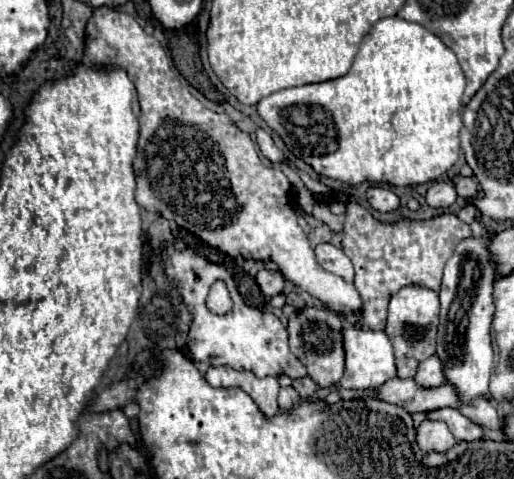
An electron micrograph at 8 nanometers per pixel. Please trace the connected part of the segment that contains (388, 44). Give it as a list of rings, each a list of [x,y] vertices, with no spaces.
[[[392,16],[392,18],[378,20],[372,26],[370,34],[362,40],[360,52],[356,54],[354,64],[346,76],[318,82],[318,84],[304,84],[304,86],[278,90],[278,92],[274,92],[274,94],[270,94],[258,102],[258,114],[284,140],[286,148],[296,158],[300,158],[308,166],[312,166],[320,176],[328,176],[332,180],[340,180],[340,182],[348,182],[348,184],[370,182],[370,184],[392,184],[392,186],[416,186],[416,184],[424,184],[424,182],[434,182],[436,178],[444,176],[460,156],[460,128],[462,128],[460,102],[462,102],[462,94],[464,94],[464,84],[466,84],[464,72],[462,72],[456,56],[452,54],[452,50],[448,50],[444,46],[444,42],[436,34],[432,34],[430,30],[426,30],[420,24]]]

